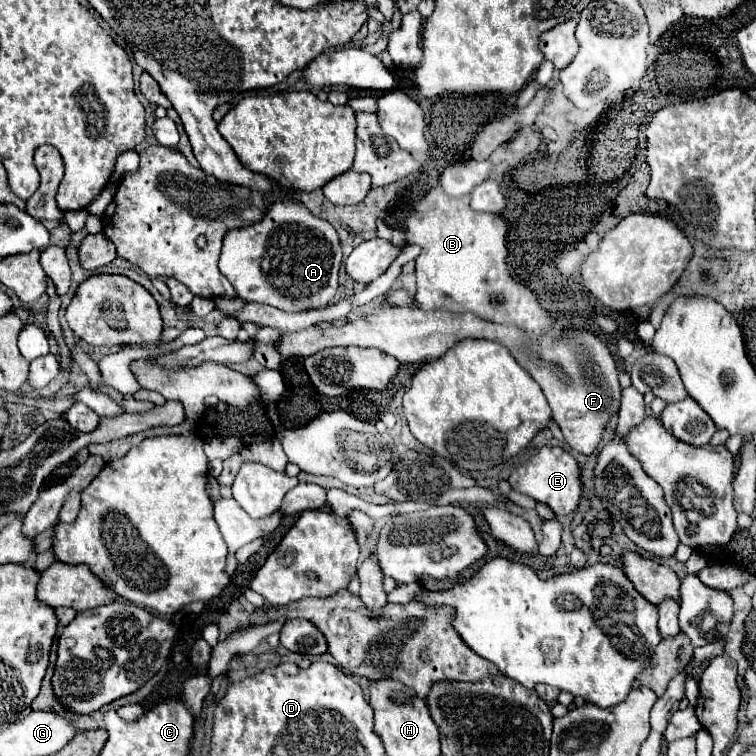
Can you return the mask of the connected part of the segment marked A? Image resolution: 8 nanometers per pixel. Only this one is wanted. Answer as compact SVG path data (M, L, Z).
M283 199L273 203L259 223L243 229L229 229L223 239L219 257L219 271L229 279L237 295L245 303L267 303L283 311L309 311L327 307L337 293L337 279L341 267L341 243L331 223L317 219L301 201Z

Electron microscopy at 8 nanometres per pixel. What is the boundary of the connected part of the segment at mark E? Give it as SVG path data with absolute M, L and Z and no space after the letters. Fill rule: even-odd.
M545 447L545 449L541 449L533 459L529 459L521 467L517 467L509 475L507 481L511 483L511 487L515 491L533 497L539 503L549 505L555 511L555 515L569 515L579 505L579 497L581 497L579 465L565 449L559 449L559 447Z

